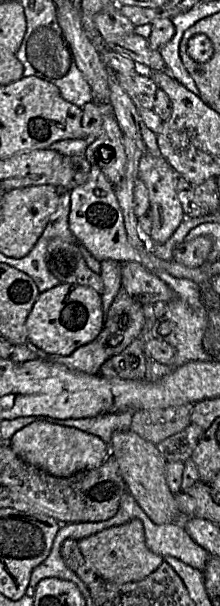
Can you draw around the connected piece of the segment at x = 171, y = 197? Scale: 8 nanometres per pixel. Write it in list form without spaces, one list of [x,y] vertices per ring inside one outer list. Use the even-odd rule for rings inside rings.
[[[146,152],[140,159],[139,179],[147,188],[153,223],[148,242],[166,243],[184,218],[176,191],[178,176],[162,156]]]

